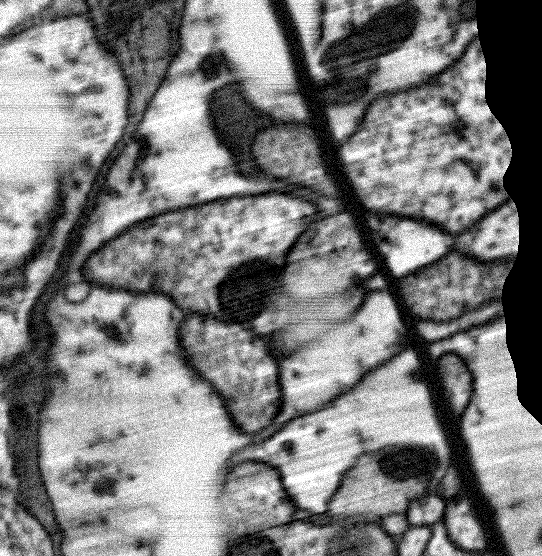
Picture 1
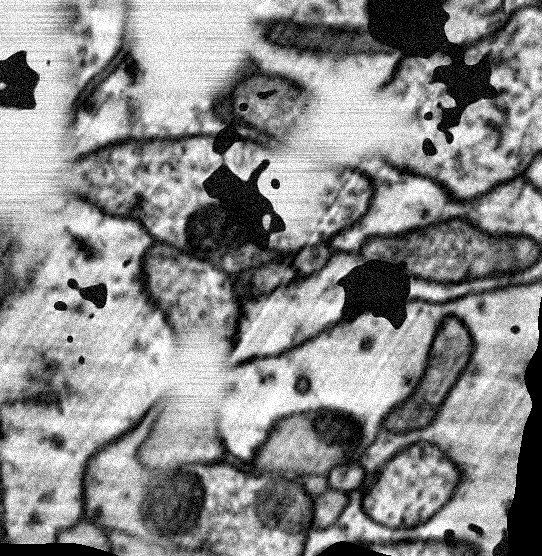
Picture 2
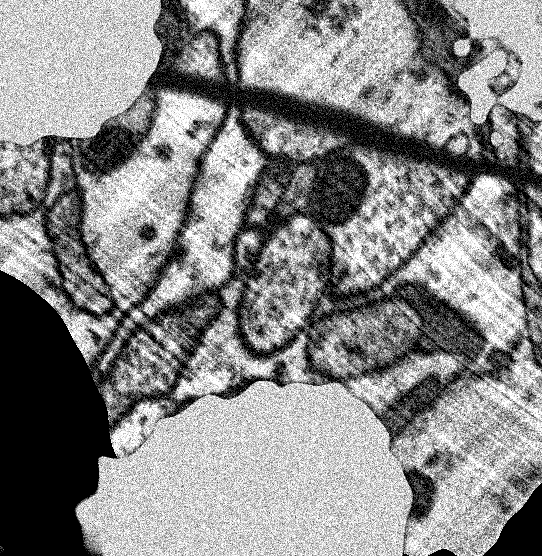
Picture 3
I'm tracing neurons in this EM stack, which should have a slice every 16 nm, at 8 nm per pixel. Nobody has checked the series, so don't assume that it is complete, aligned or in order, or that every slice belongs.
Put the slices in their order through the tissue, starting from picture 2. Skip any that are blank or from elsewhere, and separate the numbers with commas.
2, 3, 1

